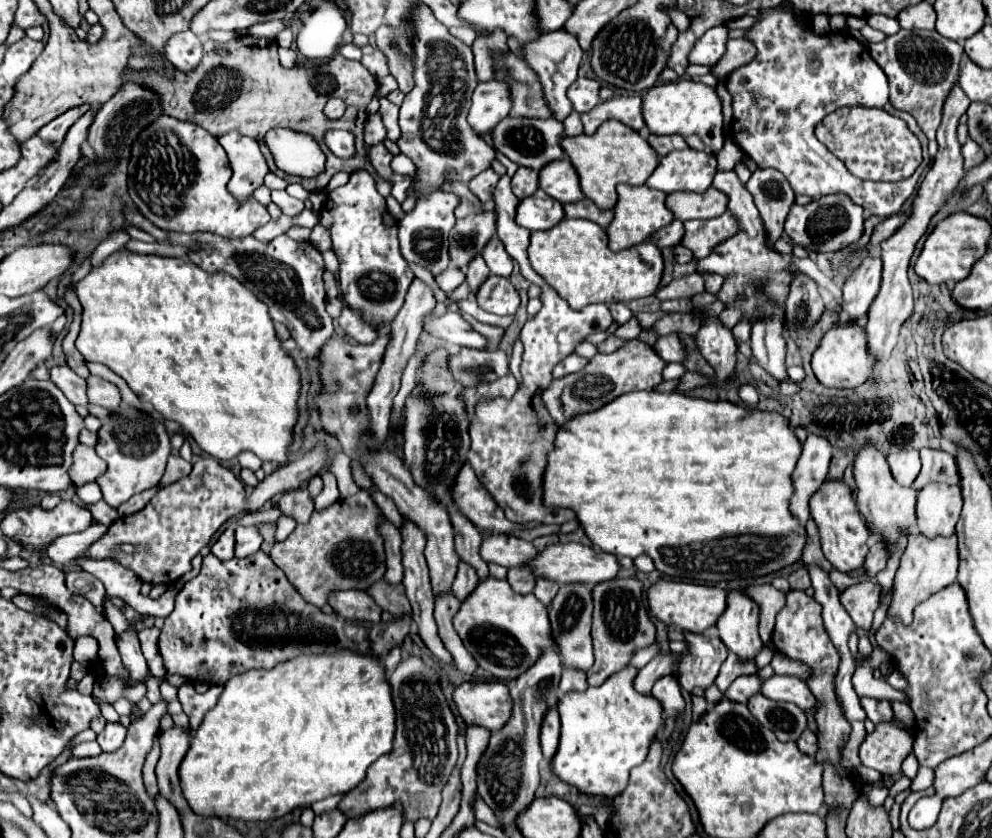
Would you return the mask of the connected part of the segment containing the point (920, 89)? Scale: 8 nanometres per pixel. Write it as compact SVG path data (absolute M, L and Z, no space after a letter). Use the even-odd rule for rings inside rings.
M901 29L885 41L869 45L869 53L889 77L893 107L911 113L925 131L925 135L929 139L935 139L935 133L943 119L943 105L947 101L947 93L951 93L959 77L961 57L965 53L963 47L939 35L937 31Z

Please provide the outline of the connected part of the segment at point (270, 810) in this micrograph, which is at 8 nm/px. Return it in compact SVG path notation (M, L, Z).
M339 649L335 653L309 653L309 655L299 655L293 661L277 663L273 669L257 669L257 671L249 669L247 673L231 677L231 681L225 683L219 703L215 705L215 709L207 713L201 727L197 729L191 747L179 767L179 779L181 779L185 799L189 801L191 809L199 815L267 821L289 813L293 807L305 807L315 801L327 799L331 795L339 795L355 789L355 785L359 785L367 775L371 763L375 763L381 755L387 755L391 751L393 737L395 737L395 703L391 697L391 685L385 677L385 667L381 657L373 653L359 653L353 649Z

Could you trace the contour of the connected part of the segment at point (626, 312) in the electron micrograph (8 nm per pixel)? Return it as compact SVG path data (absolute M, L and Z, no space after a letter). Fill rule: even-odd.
M611 303L609 309L611 309L611 315L613 315L613 319L615 319L617 323L625 323L625 321L629 321L631 315L633 315L631 309L627 309L627 306L623 305L623 303Z

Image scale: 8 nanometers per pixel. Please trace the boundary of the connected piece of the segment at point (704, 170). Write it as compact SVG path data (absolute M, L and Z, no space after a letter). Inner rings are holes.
M693 149L671 151L659 159L657 169L647 179L651 189L659 189L663 193L673 191L695 191L703 193L715 175L717 161L705 153Z

